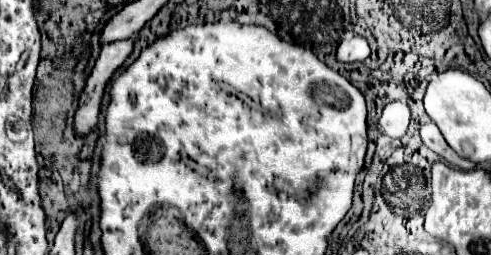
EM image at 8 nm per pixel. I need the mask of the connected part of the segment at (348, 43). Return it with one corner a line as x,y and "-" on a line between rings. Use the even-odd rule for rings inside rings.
353,36
353,38
345,38
339,44
339,48
337,48
337,62
343,62
343,64
363,62
369,54
371,54
371,50
369,50
367,40
361,38
361,36

